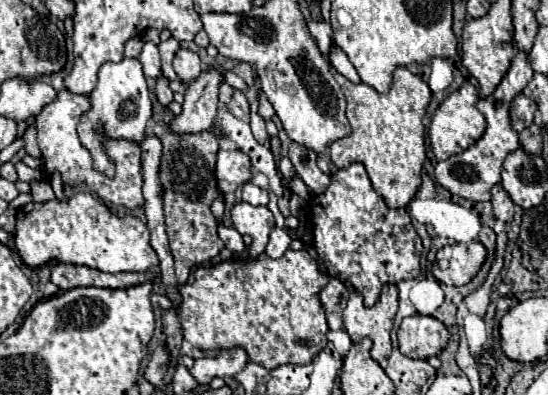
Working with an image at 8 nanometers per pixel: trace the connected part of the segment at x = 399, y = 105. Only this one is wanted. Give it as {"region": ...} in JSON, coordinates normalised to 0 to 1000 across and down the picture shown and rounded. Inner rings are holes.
{"region":[[[606,165],[602,175],[631,246],[631,296],[642,322],[635,347],[602,367],[606,413],[613,428],[635,428],[642,413],[661,413],[675,443],[682,484],[697,494],[704,519],[715,529],[741,524],[770,463],[770,418],[777,403],[770,301],[788,241],[781,215],[741,170],[726,170],[719,180],[712,235],[668,235],[664,210],[646,215]]]}

